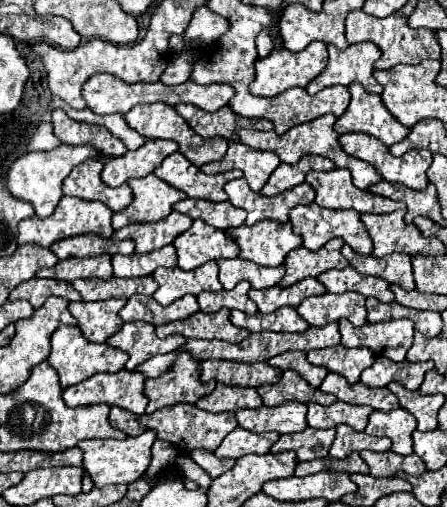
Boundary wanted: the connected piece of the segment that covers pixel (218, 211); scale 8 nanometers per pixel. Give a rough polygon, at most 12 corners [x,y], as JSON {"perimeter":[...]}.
{"perimeter":[[187,198],[175,210],[227,230],[247,212],[231,202]]}

